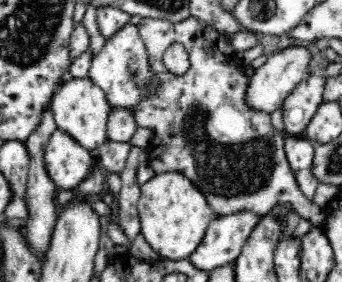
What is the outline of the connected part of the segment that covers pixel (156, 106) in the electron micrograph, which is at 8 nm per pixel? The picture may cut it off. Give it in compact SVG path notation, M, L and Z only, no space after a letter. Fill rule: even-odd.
M192 16L177 23L142 17L138 28L139 36L150 56L152 72L155 72L159 80L157 91L142 99L133 112L136 125L140 128L149 128L154 134L149 145L146 146L145 157L154 174L174 172L184 175L200 193L204 194L217 216L232 214L238 210L266 214L276 204L290 202L292 210L300 215L300 220L307 220L312 226L320 228L325 223L326 214L300 191L286 158L286 134L274 133L270 115L262 111L254 111L244 102L248 75L237 52L231 48L226 34L218 33L213 26L208 26ZM172 44L182 44L190 58L190 68L182 76L172 74L163 63L163 56Z

